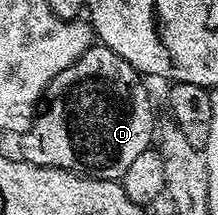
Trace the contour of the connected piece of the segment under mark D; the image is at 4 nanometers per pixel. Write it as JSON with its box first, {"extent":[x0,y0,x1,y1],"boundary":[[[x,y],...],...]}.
{"extent":[20,45,156,180],"boundary":[[[101,45],[90,47],[46,88],[44,106],[35,114],[34,124],[20,136],[21,158],[37,167],[77,171],[91,179],[121,180],[122,175],[128,173],[128,165],[132,165],[140,153],[151,150],[156,139],[154,103],[142,82],[144,79],[140,72],[124,61],[120,53]]]}

